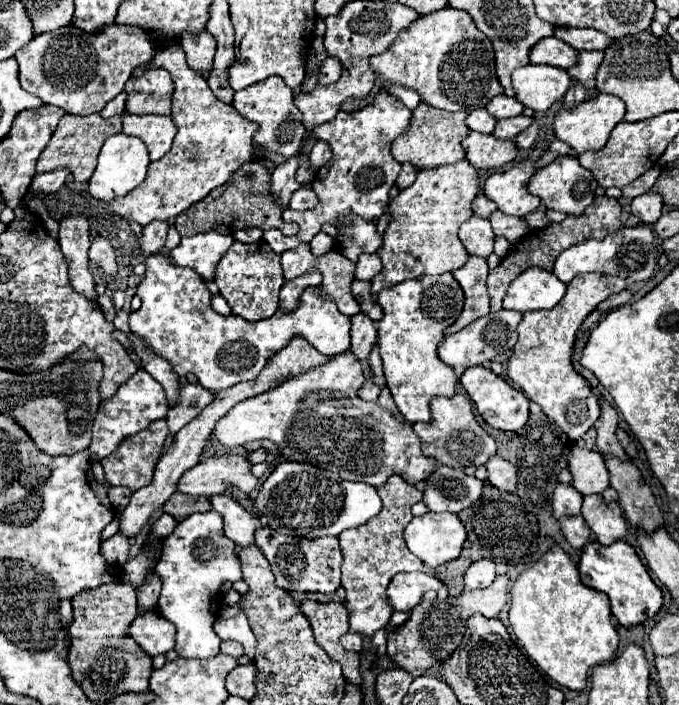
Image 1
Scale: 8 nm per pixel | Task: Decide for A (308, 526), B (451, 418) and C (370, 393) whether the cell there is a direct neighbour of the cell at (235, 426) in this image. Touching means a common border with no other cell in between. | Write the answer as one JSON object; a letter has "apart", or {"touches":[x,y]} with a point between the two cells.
{"A":{"touches":[331,471]},"B":{"touches":[420,446]},"C":{"touches":[358,394]}}

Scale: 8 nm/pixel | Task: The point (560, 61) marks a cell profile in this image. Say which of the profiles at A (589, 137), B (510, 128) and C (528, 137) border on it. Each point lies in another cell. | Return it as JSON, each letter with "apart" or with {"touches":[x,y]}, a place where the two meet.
{"A":"apart","B":"apart","C":"apart"}

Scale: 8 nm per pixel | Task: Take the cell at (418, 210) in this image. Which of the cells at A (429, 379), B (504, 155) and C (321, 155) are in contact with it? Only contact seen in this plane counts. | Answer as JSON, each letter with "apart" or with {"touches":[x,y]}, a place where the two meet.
{"A":{"touches":[413,278]},"B":{"touches":[471,163]},"C":"apart"}

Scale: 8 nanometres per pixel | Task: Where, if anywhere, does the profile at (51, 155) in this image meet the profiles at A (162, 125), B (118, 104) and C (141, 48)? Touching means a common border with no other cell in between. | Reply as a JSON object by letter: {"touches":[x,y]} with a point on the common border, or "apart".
{"A":{"touches":[121,122]},"B":{"touches":[108,116]},"C":{"touches":[82,115]}}

